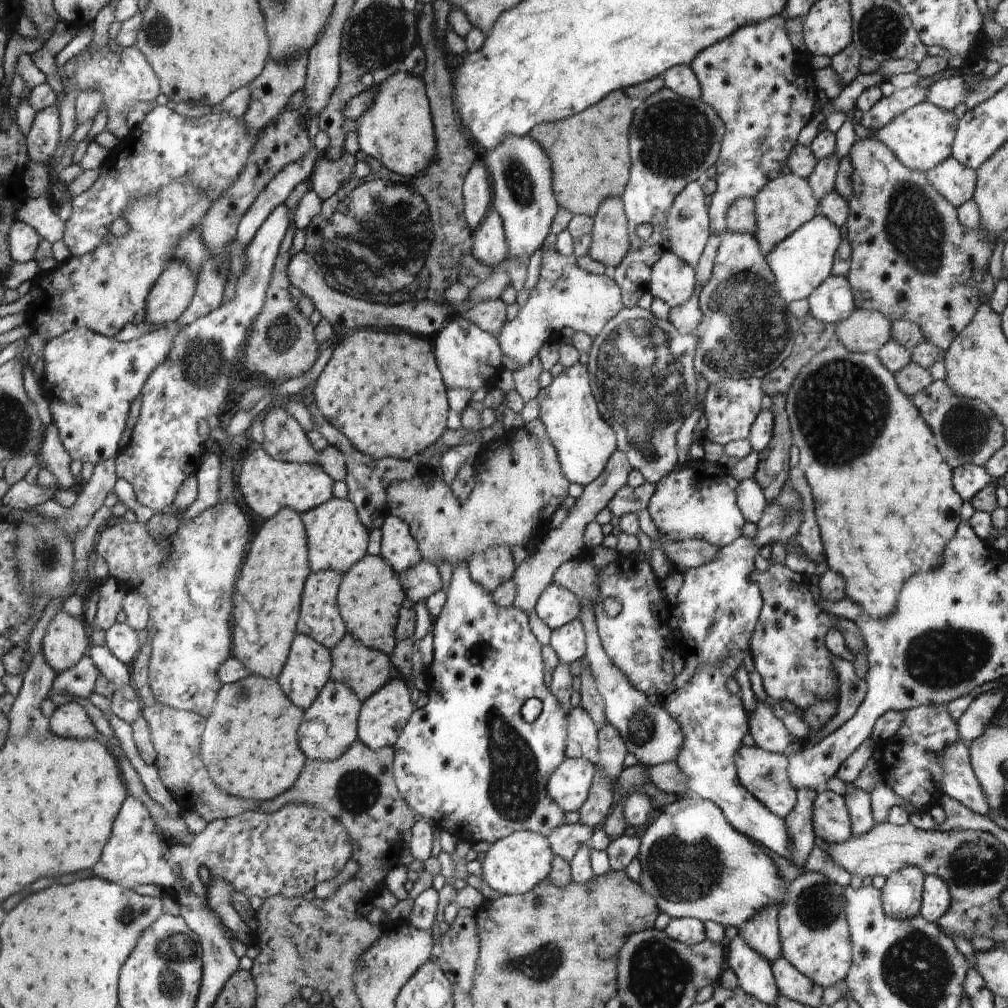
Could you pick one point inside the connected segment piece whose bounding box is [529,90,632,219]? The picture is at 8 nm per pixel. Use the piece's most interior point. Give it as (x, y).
(591, 149)

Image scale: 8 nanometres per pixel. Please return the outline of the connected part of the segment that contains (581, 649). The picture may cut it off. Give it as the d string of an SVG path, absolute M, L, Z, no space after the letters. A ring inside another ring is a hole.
M580 618L574 619L563 627L554 629L549 644L555 650L560 663L569 666L572 662L584 658L587 641L583 621Z

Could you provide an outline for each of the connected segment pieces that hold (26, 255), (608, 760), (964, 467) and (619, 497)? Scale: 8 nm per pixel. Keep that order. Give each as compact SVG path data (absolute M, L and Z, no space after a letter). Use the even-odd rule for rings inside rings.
M17 221L11 235L11 251L17 262L32 262L44 238L28 222Z
M609 723L597 732L597 741L599 744L599 768L607 777L611 778L612 782L617 782L618 776L624 770L624 760L628 754L625 742L618 729Z
M961 464L952 471L952 482L954 490L963 497L970 500L976 496L993 478L988 474L985 467L973 464Z
M644 483L642 486L630 488L626 484L610 502L608 509L616 516L624 513L636 513L647 508L654 491L655 485Z

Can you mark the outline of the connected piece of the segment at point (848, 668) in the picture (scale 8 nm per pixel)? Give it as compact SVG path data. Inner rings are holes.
M833 655L832 665L839 679L839 709L832 719L825 723L816 734L813 740L814 743L819 743L828 734L848 722L849 718L852 718L855 712L858 711L859 705L864 701L867 694L866 682L860 680L855 674L852 661Z

